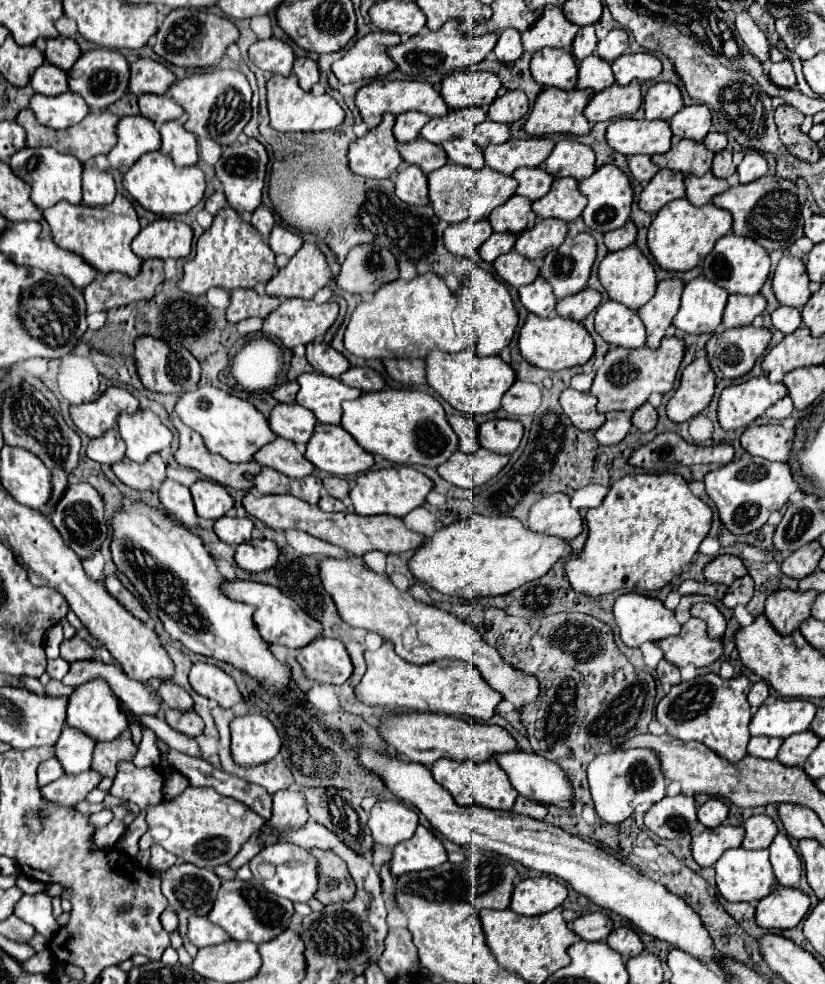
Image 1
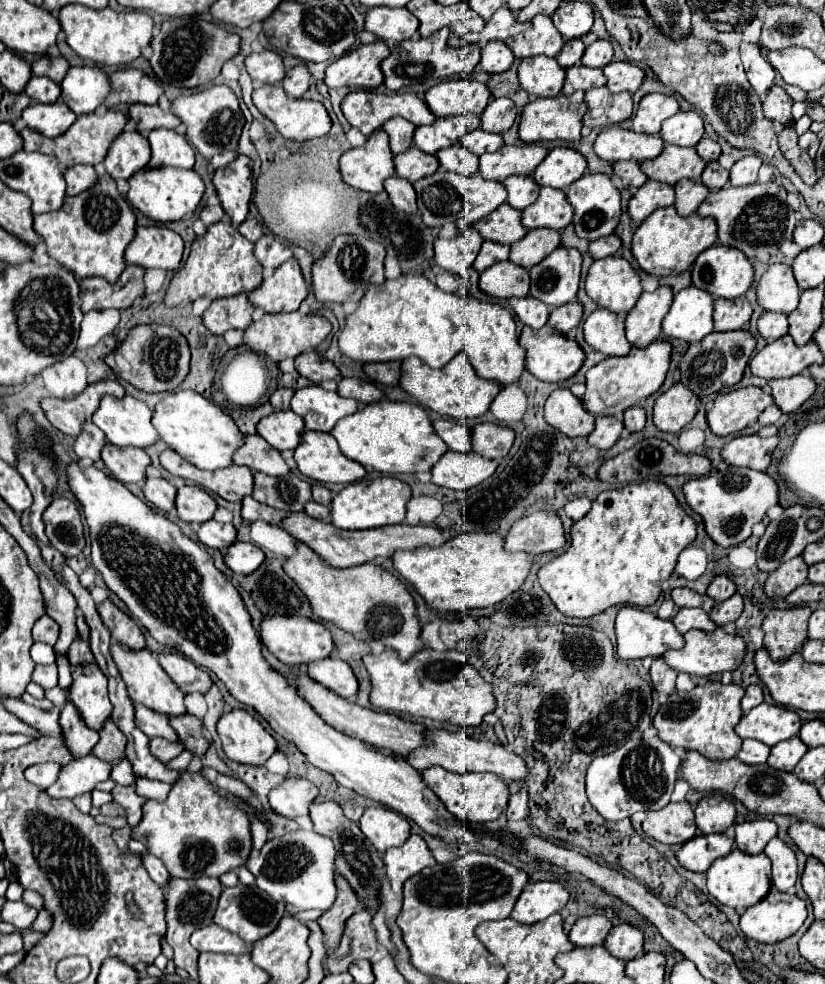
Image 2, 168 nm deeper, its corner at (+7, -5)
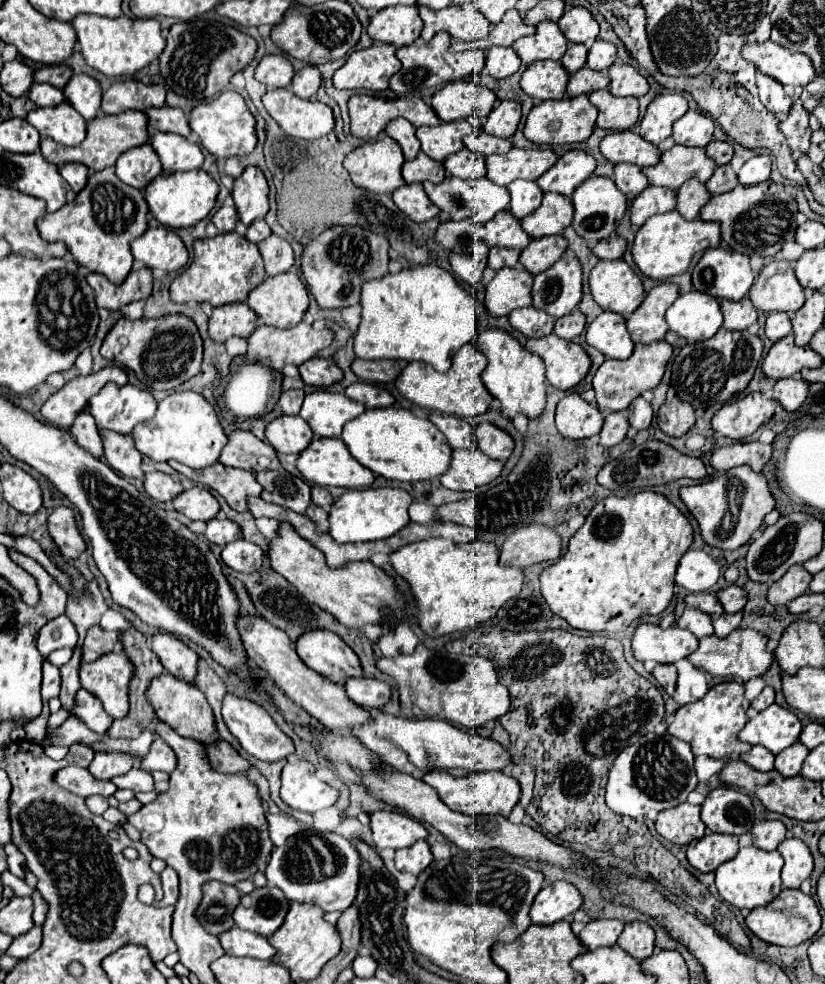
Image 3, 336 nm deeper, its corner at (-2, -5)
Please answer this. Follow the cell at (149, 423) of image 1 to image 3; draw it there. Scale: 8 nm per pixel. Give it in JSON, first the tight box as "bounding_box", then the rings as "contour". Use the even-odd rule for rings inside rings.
{"bounding_box":[90,383,156,433],"contour":[[[106,383],[98,395],[90,399],[90,413],[96,419],[96,425],[100,429],[112,429],[116,433],[130,433],[132,427],[140,421],[148,421],[154,417],[156,411],[156,399],[148,389],[140,389],[134,385],[116,385],[116,383]]]}

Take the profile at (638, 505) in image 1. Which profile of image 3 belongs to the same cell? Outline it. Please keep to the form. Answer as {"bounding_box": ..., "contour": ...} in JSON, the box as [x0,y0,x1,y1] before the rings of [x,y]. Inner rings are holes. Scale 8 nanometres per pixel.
{"bounding_box":[540,491,692,633],"contour":[[[640,491],[636,495],[628,495],[628,497],[606,497],[602,501],[596,503],[596,507],[588,513],[584,525],[574,533],[574,537],[568,541],[568,547],[564,551],[564,555],[552,563],[548,569],[542,571],[540,575],[540,593],[546,599],[550,611],[562,619],[568,621],[570,627],[574,629],[582,629],[582,631],[590,631],[590,633],[600,633],[600,631],[622,631],[624,627],[628,627],[632,621],[644,617],[644,615],[660,615],[672,601],[674,597],[674,575],[676,575],[676,567],[680,563],[680,557],[688,551],[692,543],[692,527],[690,521],[660,493],[652,493],[652,491]]]}

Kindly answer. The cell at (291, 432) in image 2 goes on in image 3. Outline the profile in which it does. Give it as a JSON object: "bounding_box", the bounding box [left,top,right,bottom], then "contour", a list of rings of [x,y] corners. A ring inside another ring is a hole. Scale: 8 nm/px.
{"bounding_box":[266,415,312,453],"contour":[[[280,415],[266,427],[266,439],[276,453],[300,453],[312,441],[312,429],[302,417]]]}

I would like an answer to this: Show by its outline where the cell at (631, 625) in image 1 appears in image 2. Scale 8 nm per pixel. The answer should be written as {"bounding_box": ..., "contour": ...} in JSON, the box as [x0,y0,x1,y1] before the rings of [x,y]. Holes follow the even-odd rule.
{"bounding_box":[615,605,683,661],"contour":[[[623,605],[615,617],[615,633],[617,633],[617,655],[621,659],[633,661],[633,659],[643,659],[647,655],[661,657],[667,649],[681,649],[683,647],[683,635],[675,629],[673,621],[663,621],[657,615],[633,607],[633,605]]]}

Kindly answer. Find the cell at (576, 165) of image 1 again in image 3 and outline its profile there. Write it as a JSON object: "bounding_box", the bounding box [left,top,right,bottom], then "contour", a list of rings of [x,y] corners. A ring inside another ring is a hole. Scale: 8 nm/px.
{"bounding_box":[538,149,596,195],"contour":[[[572,149],[564,153],[552,169],[548,169],[540,179],[538,185],[544,193],[560,193],[560,195],[572,195],[572,191],[584,183],[596,169],[596,161],[592,155]]]}

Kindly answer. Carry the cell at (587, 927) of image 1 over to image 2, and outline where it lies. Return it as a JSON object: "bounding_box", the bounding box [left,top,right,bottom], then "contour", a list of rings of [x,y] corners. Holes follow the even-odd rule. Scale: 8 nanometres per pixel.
{"bounding_box":[569,915,611,947],"contour":[[[591,915],[581,917],[573,925],[569,939],[577,947],[591,947],[591,945],[603,945],[607,933],[611,929],[611,921],[603,915]]]}

